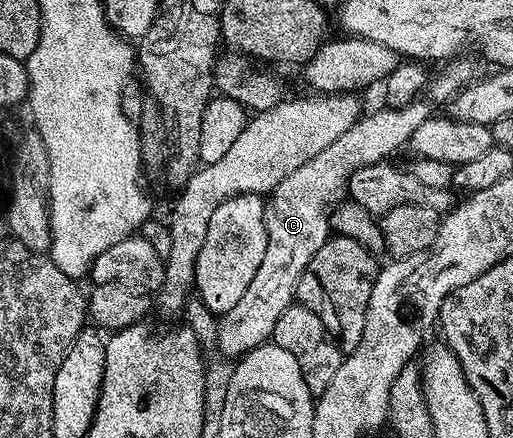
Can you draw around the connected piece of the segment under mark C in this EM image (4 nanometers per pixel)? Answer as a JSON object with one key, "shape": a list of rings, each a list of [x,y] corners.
{"shape":[[[464,59],[449,60],[444,67],[448,69],[442,70],[437,77],[435,74],[429,80],[426,90],[427,99],[411,101],[406,103],[406,107],[398,107],[397,109],[379,107],[380,109],[374,110],[369,117],[368,114],[361,115],[354,123],[354,127],[350,127],[350,131],[346,131],[346,135],[334,139],[334,143],[330,143],[330,147],[318,151],[318,155],[314,155],[314,159],[306,159],[306,163],[302,163],[302,167],[290,171],[290,175],[286,175],[286,179],[282,179],[282,183],[278,183],[278,187],[272,189],[264,207],[266,255],[262,255],[262,264],[258,266],[258,271],[254,271],[254,279],[250,279],[250,287],[246,287],[242,299],[238,299],[238,303],[234,303],[234,307],[230,307],[230,311],[219,318],[220,326],[216,329],[216,341],[220,344],[220,349],[226,356],[232,357],[231,359],[239,358],[251,349],[256,349],[259,345],[265,344],[271,338],[274,323],[278,323],[282,311],[286,311],[286,307],[290,307],[296,301],[298,279],[302,279],[302,275],[309,272],[314,255],[328,242],[330,218],[337,204],[348,197],[348,180],[351,179],[352,173],[367,165],[387,162],[391,158],[388,157],[391,153],[396,152],[402,145],[407,146],[411,142],[414,131],[418,131],[418,127],[422,127],[422,123],[426,123],[426,119],[434,116],[434,109],[428,102],[429,99],[447,103],[465,85],[469,84],[470,77],[467,77],[464,73],[470,72],[472,65],[468,61],[460,60]]]}

